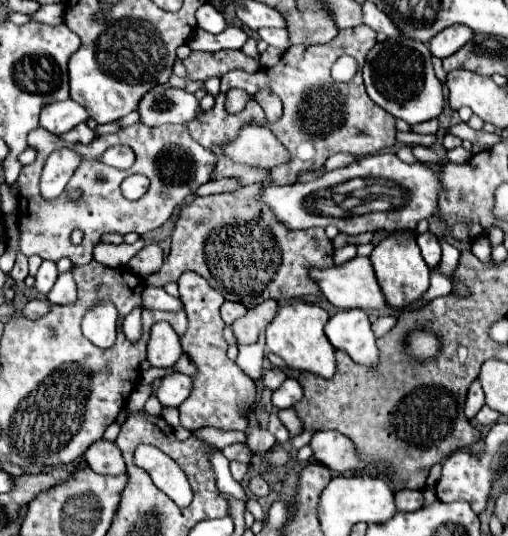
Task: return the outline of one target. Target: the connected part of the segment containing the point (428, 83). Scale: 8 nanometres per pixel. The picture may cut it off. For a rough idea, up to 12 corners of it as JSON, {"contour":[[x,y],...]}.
{"contour":[[420,40],[366,54],[368,96],[412,126],[438,118],[444,92]]}

